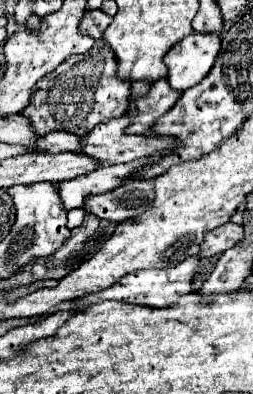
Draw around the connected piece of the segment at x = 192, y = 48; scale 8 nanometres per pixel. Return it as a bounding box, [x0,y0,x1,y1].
[164,32,220,90]

